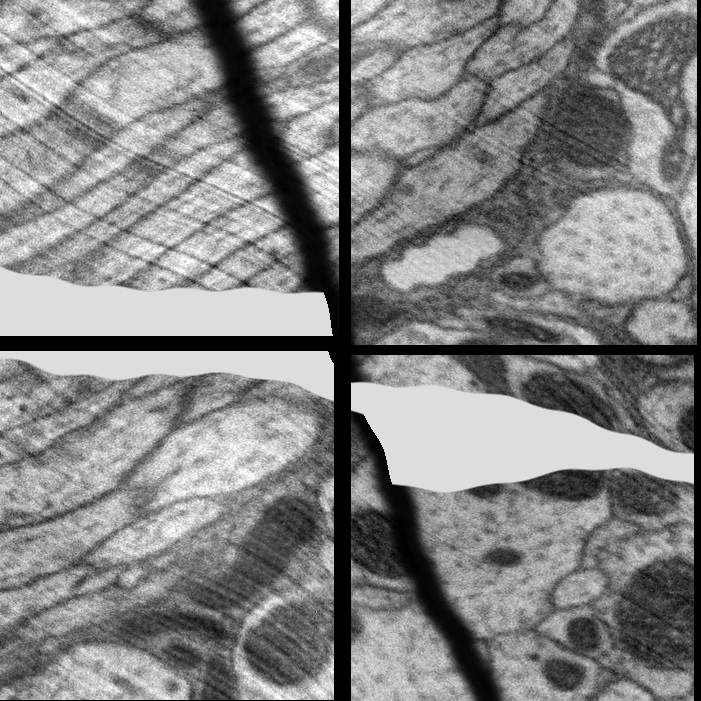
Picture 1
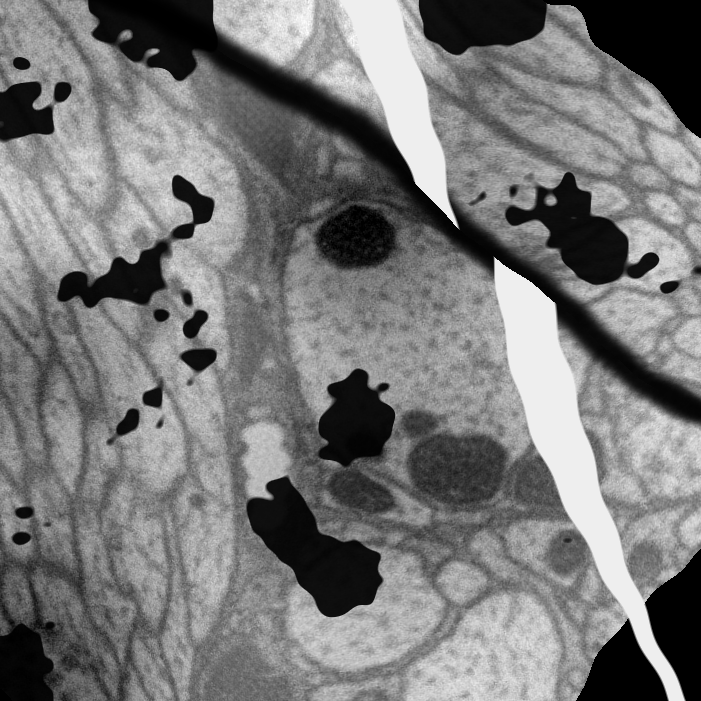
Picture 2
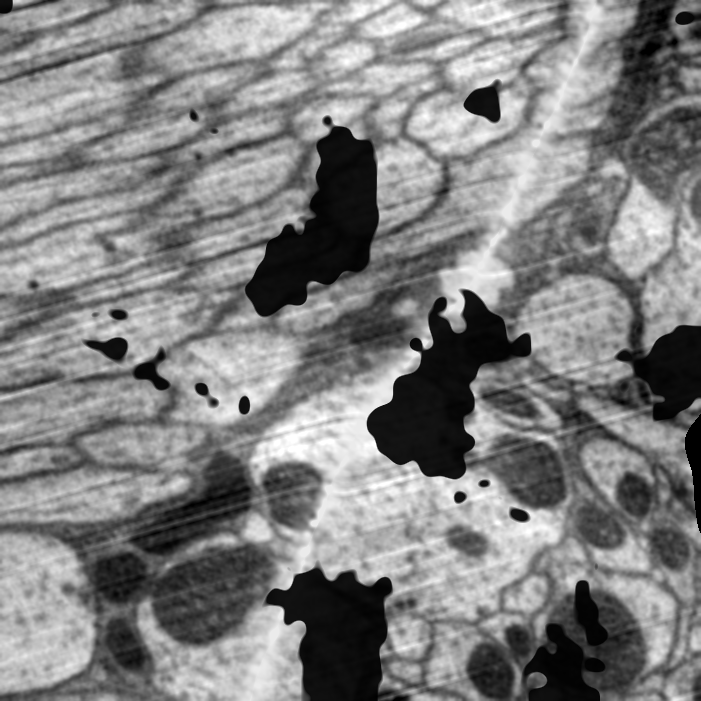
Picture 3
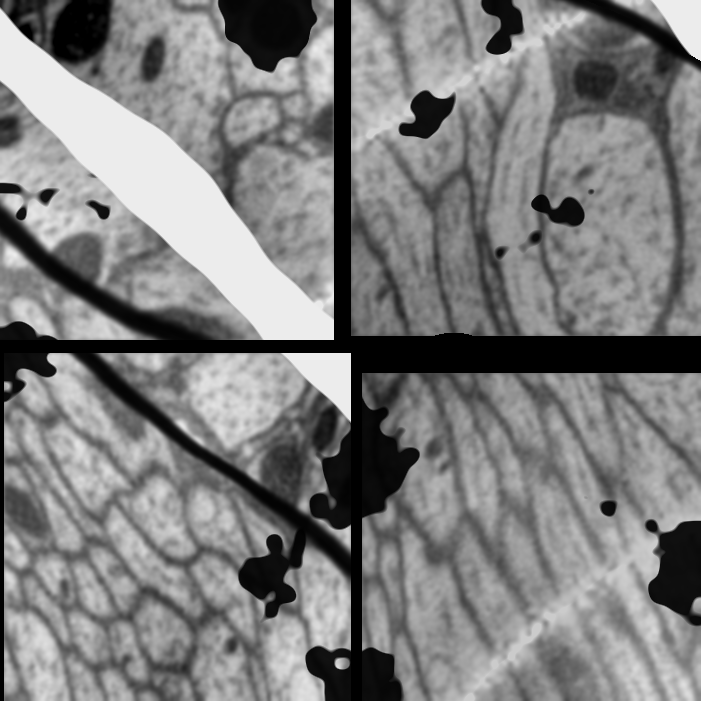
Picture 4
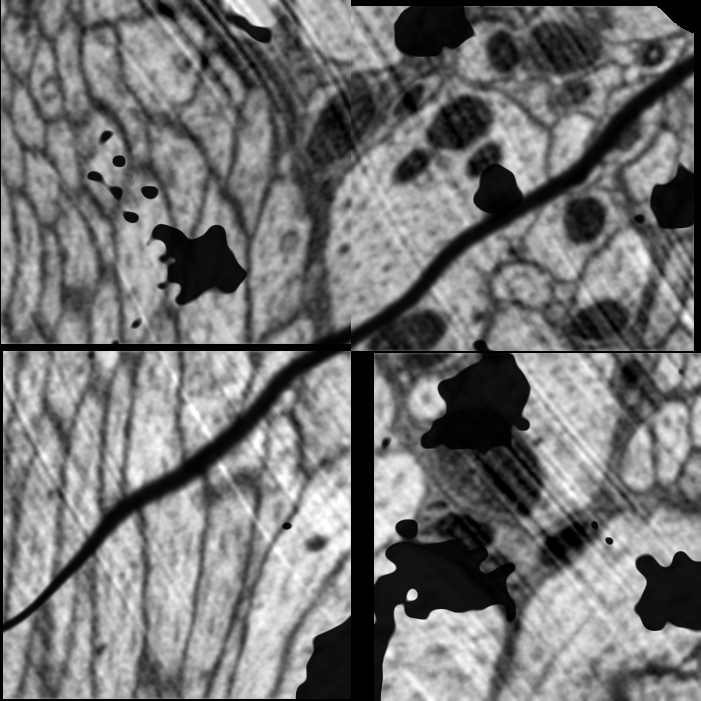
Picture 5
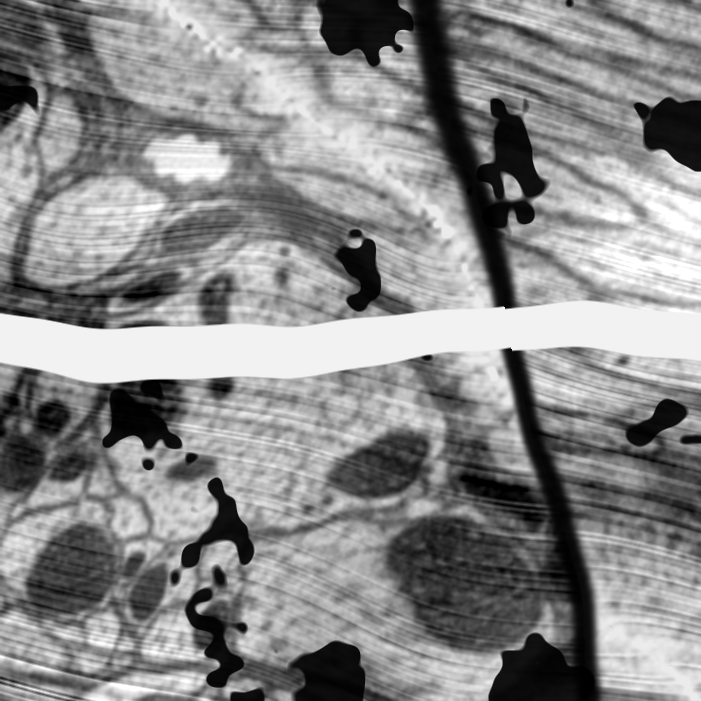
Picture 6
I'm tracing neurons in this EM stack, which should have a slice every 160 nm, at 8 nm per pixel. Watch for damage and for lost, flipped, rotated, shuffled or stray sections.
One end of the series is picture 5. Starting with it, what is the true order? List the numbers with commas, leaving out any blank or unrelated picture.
5, 4, 6, 3, 1, 2

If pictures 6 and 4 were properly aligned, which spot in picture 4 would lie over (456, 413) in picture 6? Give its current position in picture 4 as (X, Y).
(58, 315)

